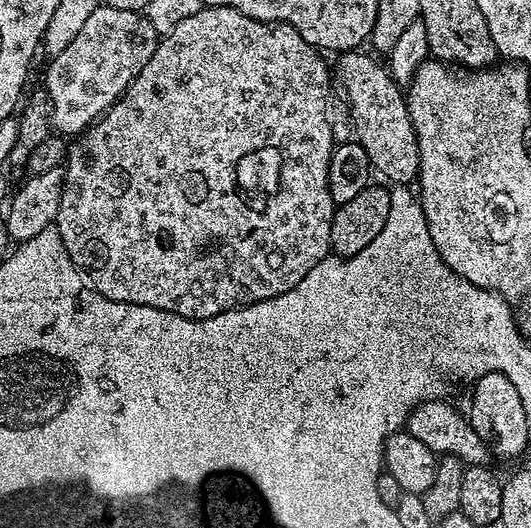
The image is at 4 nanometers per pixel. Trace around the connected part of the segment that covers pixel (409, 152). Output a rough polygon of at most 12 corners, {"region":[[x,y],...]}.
{"region":[[362,50],[338,56],[354,138],[395,185],[419,174],[404,90]]}

